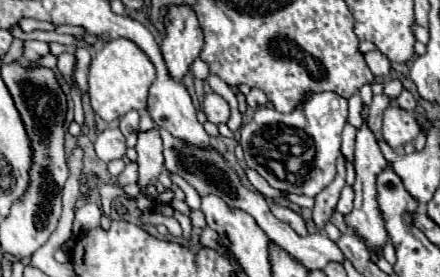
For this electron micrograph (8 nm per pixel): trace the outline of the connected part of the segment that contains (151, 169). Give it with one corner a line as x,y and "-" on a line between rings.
151,128
145,132
137,132
137,146
135,146
139,158
139,186
145,188
147,184
155,184
161,170
163,170
163,150
161,150
161,136
159,128

